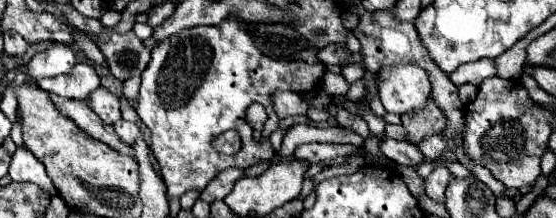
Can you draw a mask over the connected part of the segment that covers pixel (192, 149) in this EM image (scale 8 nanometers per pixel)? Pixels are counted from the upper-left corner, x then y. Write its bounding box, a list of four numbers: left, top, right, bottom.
[137,17,325,197]

